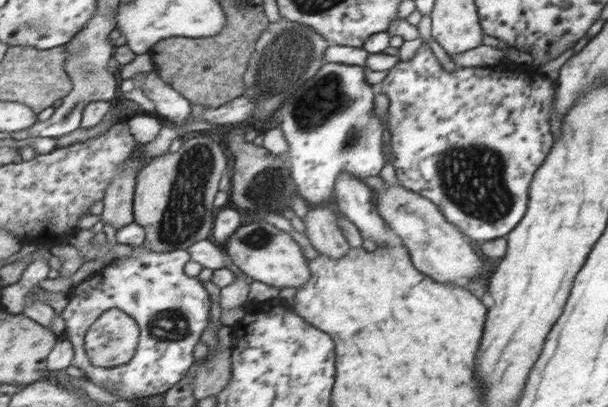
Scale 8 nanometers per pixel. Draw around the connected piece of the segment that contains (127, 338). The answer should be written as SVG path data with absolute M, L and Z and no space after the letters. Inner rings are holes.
M113 308L89 328L86 352L97 367L119 367L132 361L140 343L140 324L133 316Z

